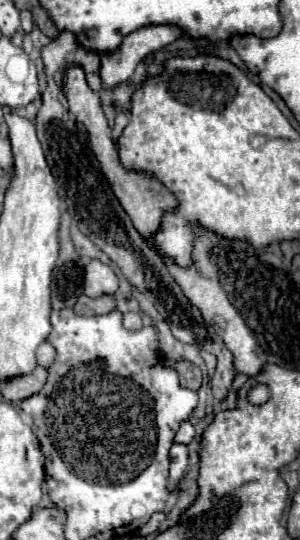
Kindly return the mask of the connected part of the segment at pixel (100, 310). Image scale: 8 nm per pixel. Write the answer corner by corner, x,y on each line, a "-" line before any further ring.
82,294
82,296
78,298
76,306
74,306
74,310
76,310
78,314
106,314
106,312
110,312
110,310
114,310
114,308
116,308
114,298
108,296
108,294
100,296
100,298
88,298
88,296

